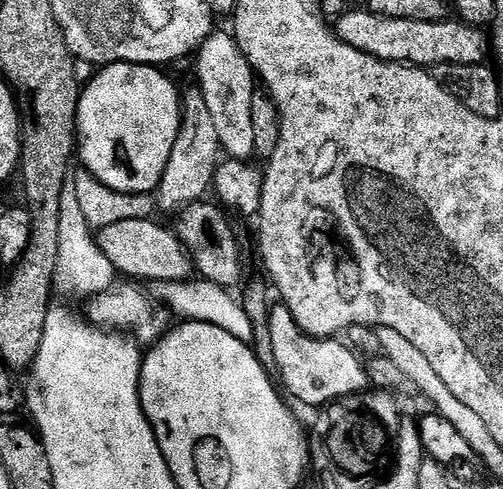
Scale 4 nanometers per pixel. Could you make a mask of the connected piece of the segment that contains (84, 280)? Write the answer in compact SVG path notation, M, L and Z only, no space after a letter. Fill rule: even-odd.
M68 178L62 186L62 210L58 210L58 266L54 277L55 287L72 296L91 298L109 291L117 280L116 267L96 244L94 229L87 224L86 217L78 206L74 182Z

